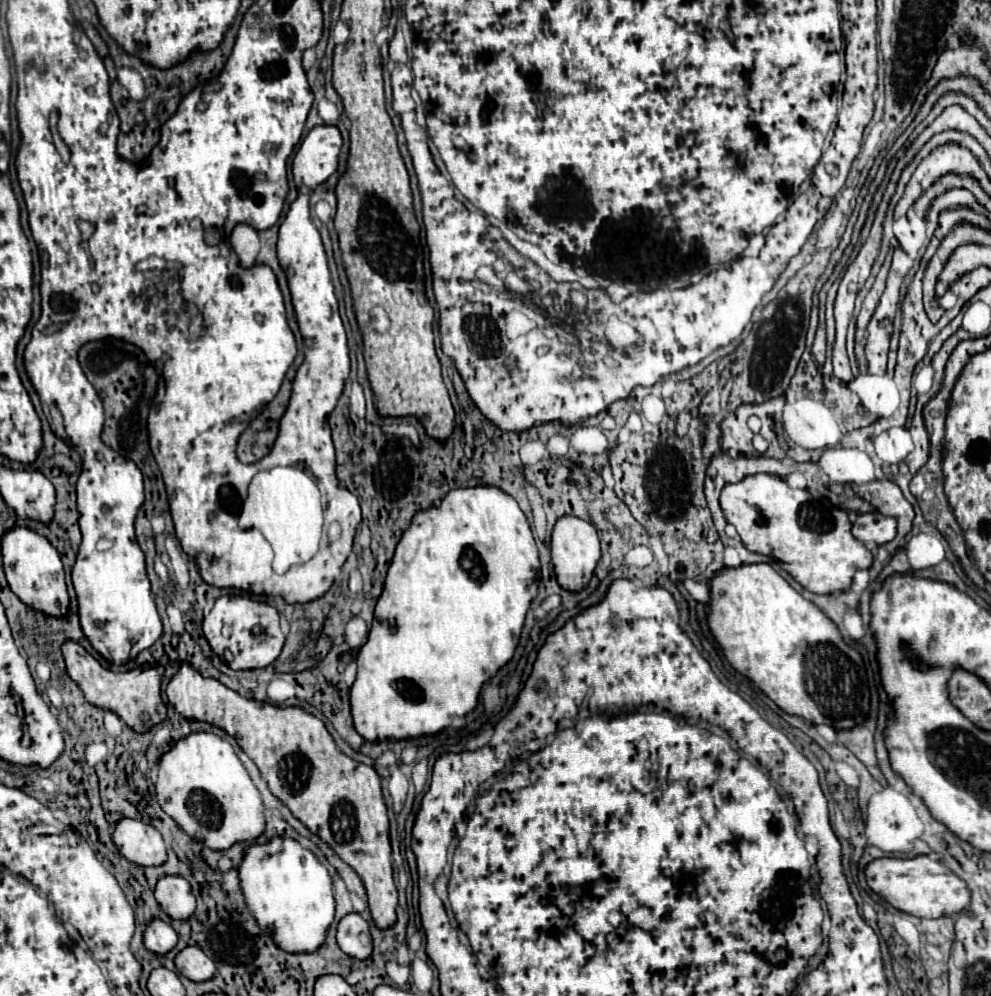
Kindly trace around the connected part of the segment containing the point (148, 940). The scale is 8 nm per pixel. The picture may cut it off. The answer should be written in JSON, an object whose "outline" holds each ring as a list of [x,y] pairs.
{"outline":[[[152,918],[148,924],[146,924],[146,930],[144,930],[144,946],[150,950],[150,952],[156,952],[156,954],[166,954],[168,950],[172,950],[178,942],[178,934],[174,932],[174,928],[160,920],[160,918]]]}

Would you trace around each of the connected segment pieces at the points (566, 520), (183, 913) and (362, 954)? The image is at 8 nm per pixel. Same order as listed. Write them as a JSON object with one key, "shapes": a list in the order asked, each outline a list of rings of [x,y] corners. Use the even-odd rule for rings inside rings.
{"shapes":[[[[566,514],[566,516],[558,518],[558,522],[552,530],[550,550],[552,550],[552,564],[554,564],[560,586],[576,592],[576,590],[582,590],[592,578],[596,562],[600,560],[600,538],[598,538],[596,528],[590,522],[586,522],[578,516]]],[[[162,876],[156,882],[154,896],[160,904],[160,908],[176,920],[186,920],[194,914],[196,900],[194,894],[190,892],[190,886],[184,878],[180,876]]],[[[356,912],[346,914],[338,922],[336,942],[338,942],[342,952],[346,952],[348,956],[358,958],[358,960],[366,960],[370,956],[370,952],[372,952],[372,938],[370,938],[368,924]]]]}

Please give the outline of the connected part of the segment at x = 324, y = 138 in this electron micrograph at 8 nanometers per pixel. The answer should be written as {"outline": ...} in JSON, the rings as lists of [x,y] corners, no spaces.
{"outline":[[[316,126],[302,140],[294,162],[292,174],[296,188],[316,188],[324,182],[338,164],[338,154],[342,146],[342,136],[334,126]]]}

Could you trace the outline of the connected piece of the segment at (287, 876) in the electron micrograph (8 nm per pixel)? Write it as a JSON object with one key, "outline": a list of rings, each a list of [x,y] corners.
{"outline":[[[280,836],[264,844],[248,846],[238,866],[238,874],[240,874],[240,886],[244,892],[248,910],[254,914],[260,928],[266,934],[270,934],[280,948],[284,948],[286,952],[312,952],[318,946],[322,946],[326,930],[334,920],[332,878],[308,848],[304,848],[294,838],[280,838]]]}

